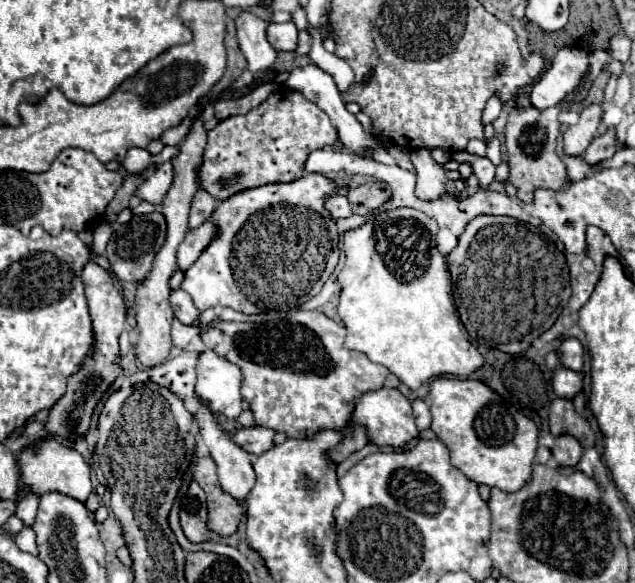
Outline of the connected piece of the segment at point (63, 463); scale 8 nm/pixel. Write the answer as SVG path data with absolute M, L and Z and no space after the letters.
M50 437L46 441L40 441L36 445L20 449L18 455L16 455L16 461L20 465L20 481L18 481L18 491L16 493L22 499L26 495L30 495L30 493L36 495L36 497L42 497L46 493L58 491L58 493L70 495L74 499L86 501L90 491L92 491L90 465L82 459L82 455L76 449L72 449L68 445L62 445L54 437Z

